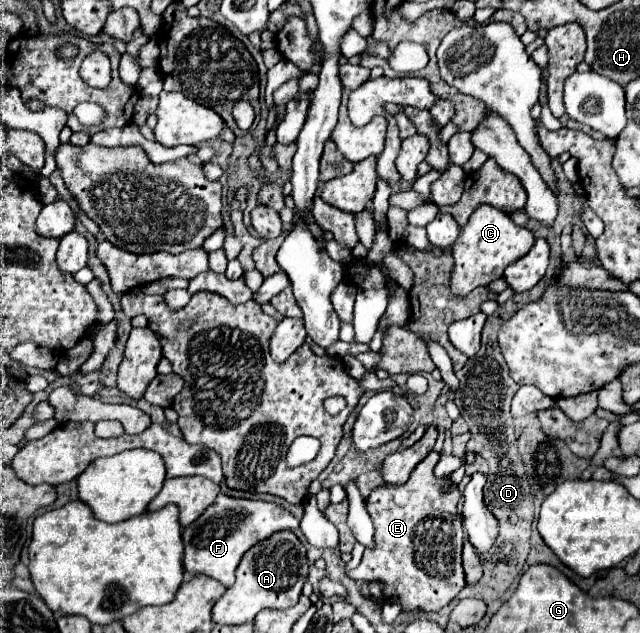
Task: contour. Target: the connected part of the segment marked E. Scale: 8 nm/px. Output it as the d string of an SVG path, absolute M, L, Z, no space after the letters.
M430 452L410 474L410 480L406 484L382 484L370 492L366 498L366 510L374 520L374 546L364 550L362 562L358 568L350 572L350 578L364 580L364 582L380 582L384 602L400 604L404 612L410 610L422 610L422 612L434 612L444 608L452 598L458 596L458 592L466 586L464 570L462 570L462 524L460 524L460 512L458 512L458 500L460 490L450 482L450 476L438 478L434 474L434 468L440 460L438 452Z

